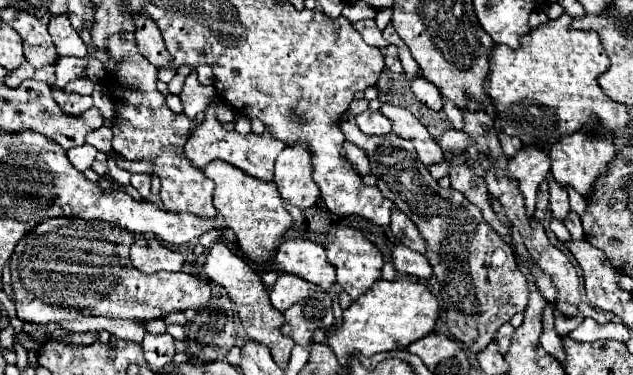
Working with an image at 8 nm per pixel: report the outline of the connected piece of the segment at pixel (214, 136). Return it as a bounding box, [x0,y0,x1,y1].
[184,104,284,180]

